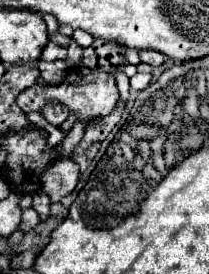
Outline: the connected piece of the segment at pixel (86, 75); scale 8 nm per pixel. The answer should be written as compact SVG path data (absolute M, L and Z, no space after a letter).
M73 67L67 77L63 79L63 83L59 85L31 85L29 89L25 89L19 97L17 97L17 105L25 111L37 111L41 113L41 109L51 103L57 101L61 105L65 105L69 109L71 115L77 117L77 121L89 121L89 119L97 119L97 117L105 117L113 111L115 103L119 99L119 91L114 77L104 71L87 69L87 67Z

